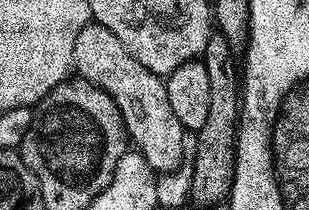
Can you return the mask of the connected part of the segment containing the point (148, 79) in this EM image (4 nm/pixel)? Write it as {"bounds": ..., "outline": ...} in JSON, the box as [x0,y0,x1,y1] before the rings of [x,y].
{"bounds":[74,23,188,174],"outline":[[[91,23],[80,31],[80,35],[76,35],[74,69],[81,80],[100,87],[116,103],[127,138],[133,148],[142,153],[155,174],[171,173],[184,160],[188,153],[188,133],[168,104],[165,80],[159,74],[148,71],[144,63],[132,59],[124,43],[120,43],[108,27]]]}

